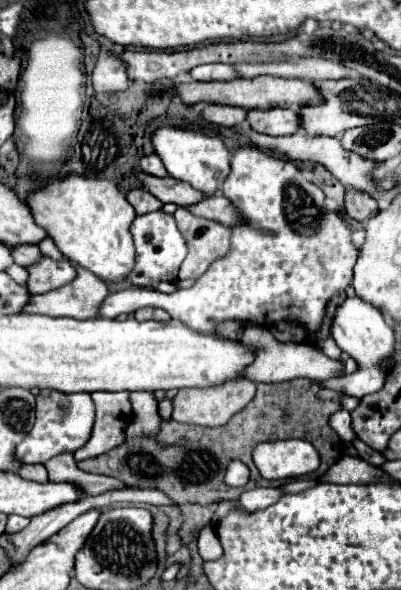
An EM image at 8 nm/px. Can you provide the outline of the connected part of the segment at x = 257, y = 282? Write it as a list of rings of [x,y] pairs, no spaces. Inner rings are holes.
[[[237,147],[231,155],[231,173],[221,185],[221,193],[233,203],[245,225],[233,225],[231,247],[225,257],[219,257],[189,289],[177,289],[171,295],[157,289],[127,289],[111,293],[103,301],[101,317],[115,319],[119,315],[131,315],[143,307],[157,307],[181,321],[195,333],[215,333],[217,323],[239,321],[241,325],[271,327],[279,321],[297,321],[309,335],[315,335],[323,323],[327,303],[337,293],[345,293],[353,281],[353,267],[359,257],[359,249],[351,239],[351,229],[345,219],[323,207],[323,191],[307,181],[301,171],[289,161],[275,157],[269,151],[257,147]]]

